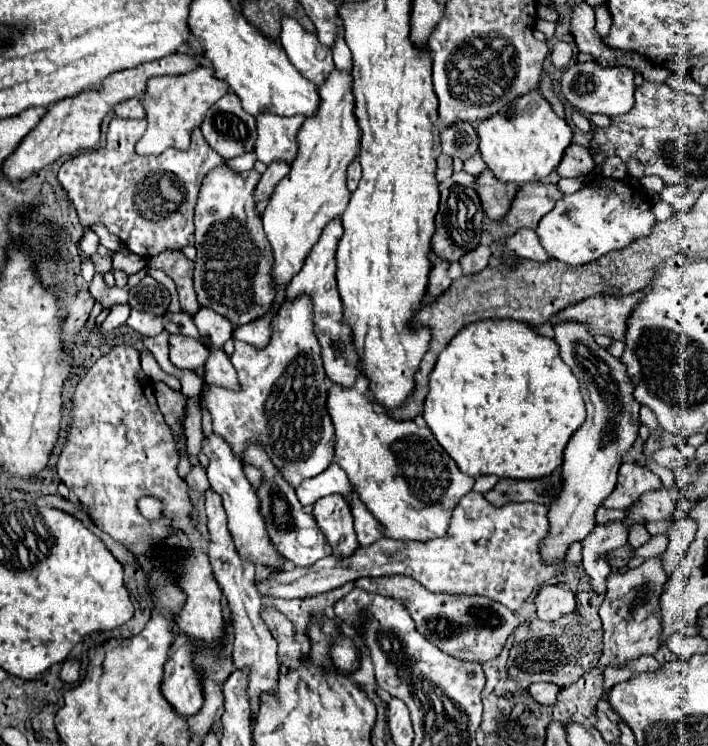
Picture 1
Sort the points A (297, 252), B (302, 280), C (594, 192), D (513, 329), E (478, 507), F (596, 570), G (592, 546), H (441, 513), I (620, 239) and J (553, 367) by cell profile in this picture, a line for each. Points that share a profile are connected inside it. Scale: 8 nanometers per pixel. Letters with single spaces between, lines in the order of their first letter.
A
B
C I
D J
E
F G
H

